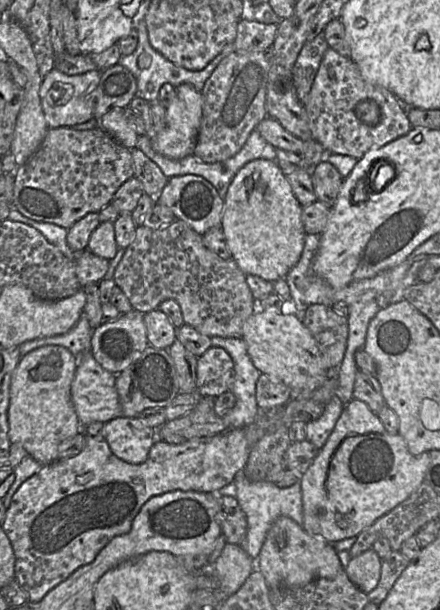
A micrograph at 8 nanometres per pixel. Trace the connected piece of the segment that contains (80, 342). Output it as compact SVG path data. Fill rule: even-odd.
M81 316L72 329L62 335L44 337L26 341L19 346L20 356L47 345L62 346L68 349L78 360L90 352L92 328L85 316Z

